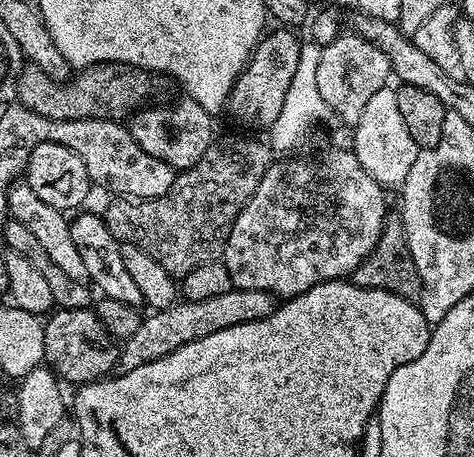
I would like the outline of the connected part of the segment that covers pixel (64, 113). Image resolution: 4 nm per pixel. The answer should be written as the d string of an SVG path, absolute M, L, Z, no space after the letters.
M26 62L18 76L18 97L28 110L49 120L116 120L125 121L154 92L155 77L149 71L129 64L91 64L75 71L64 83L56 82Z

